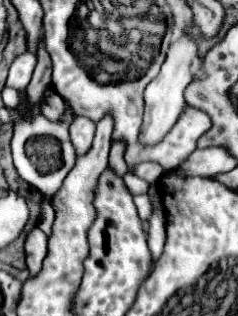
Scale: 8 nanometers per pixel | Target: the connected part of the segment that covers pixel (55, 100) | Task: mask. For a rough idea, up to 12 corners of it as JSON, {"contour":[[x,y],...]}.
{"contour":[[52,87],[46,89],[42,115],[60,121],[66,103]]}

